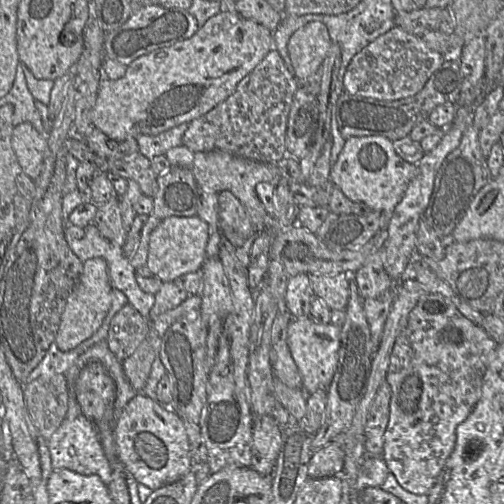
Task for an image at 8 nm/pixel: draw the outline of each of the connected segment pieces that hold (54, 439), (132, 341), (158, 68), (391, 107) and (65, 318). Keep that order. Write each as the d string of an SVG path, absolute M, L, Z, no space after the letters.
M75 383L69 387L67 411L59 427L48 438L47 446L53 471L68 469L82 475L98 475L105 485L111 481L111 467L104 454L95 426L82 413L76 400Z
M127 303L112 318L105 340L109 350L121 362L136 351L150 328L150 322Z
M220 12L209 18L190 38L159 48L132 61L122 78L103 78L91 120L95 128L117 142L128 138L136 139L141 135L155 136L181 124L190 123L232 95L238 83L273 47L272 32L266 27L240 15Z
M444 61L432 73L424 87L415 95L393 101L376 100L342 91L336 103L338 130L344 140L351 137L382 136L391 141L407 137L419 122L426 121L438 106L458 100L461 91L461 72L458 61Z
M103 258L88 259L83 263L83 270L76 287L68 296L60 317L55 336L55 344L60 351L66 352L76 348L90 338L100 327L112 301L112 287L107 263Z

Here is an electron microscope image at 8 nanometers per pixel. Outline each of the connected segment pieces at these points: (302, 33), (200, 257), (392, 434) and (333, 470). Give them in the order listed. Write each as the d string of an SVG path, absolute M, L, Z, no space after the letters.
M308 22L291 35L287 50L298 82L304 82L320 68L331 44L328 29L321 22Z
M197 215L170 216L163 219L150 235L146 266L163 283L200 271L207 259L206 247L210 237L209 225Z
M426 294L411 310L389 359L389 420L382 458L406 491L428 496L456 441L456 428L481 398L483 377L498 344L440 294Z
M330 443L312 455L308 464L308 477L342 476L344 459L344 449L337 443Z

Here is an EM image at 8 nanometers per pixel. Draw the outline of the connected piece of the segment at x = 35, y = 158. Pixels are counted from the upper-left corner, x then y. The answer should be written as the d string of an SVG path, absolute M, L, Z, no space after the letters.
M29 122L13 127L12 147L24 173L35 181L42 171L47 138Z

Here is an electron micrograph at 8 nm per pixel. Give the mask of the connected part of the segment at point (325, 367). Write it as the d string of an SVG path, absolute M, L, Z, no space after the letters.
M308 317L293 318L288 326L287 344L301 377L307 394L327 390L338 362L340 327L332 324L318 324Z

